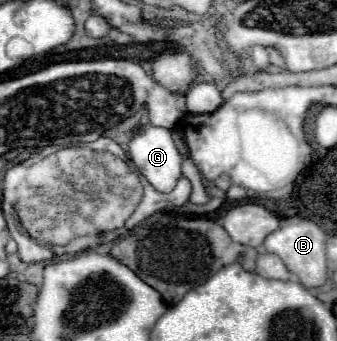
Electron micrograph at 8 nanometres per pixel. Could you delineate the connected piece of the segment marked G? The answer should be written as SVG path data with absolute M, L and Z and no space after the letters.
M142 126L130 140L130 160L158 192L174 190L182 178L184 158L166 128Z

